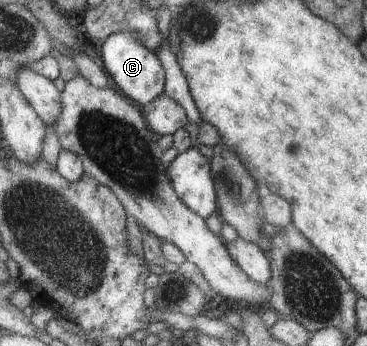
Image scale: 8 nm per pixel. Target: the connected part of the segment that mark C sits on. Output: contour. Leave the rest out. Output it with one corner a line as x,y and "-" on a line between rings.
121,30
107,36
101,44
100,58
101,65
113,80
113,84
139,108
153,98
164,95
165,70
161,62
155,58
155,54
145,48
143,40
138,37
135,30

